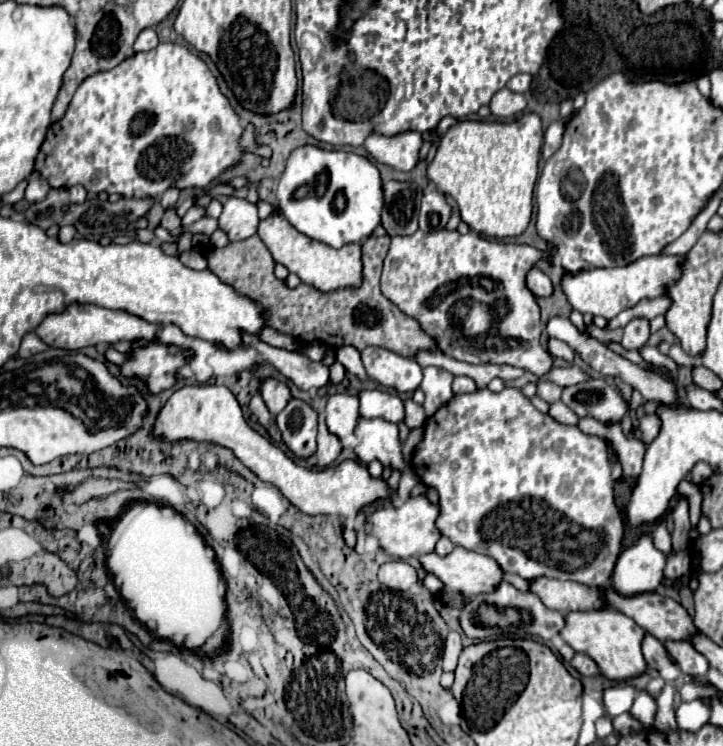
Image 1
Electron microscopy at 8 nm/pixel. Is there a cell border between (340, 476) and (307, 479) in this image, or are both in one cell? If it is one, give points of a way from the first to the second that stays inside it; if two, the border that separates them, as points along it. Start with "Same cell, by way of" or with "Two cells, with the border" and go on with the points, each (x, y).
Same cell, by way of (324, 481)

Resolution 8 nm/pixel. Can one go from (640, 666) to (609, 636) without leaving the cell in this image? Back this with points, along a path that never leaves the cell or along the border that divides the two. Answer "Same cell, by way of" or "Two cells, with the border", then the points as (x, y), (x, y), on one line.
Same cell, by way of (630, 645)

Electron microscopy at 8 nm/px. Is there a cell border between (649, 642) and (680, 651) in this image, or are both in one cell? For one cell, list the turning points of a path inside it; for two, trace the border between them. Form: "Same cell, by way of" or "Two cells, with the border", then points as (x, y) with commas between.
Two cells, with the border (664, 643), (665, 648), (669, 653), (669, 656), (674, 660), (674, 663), (676, 663), (676, 665), (679, 665), (679, 668), (682, 670), (683, 674)

